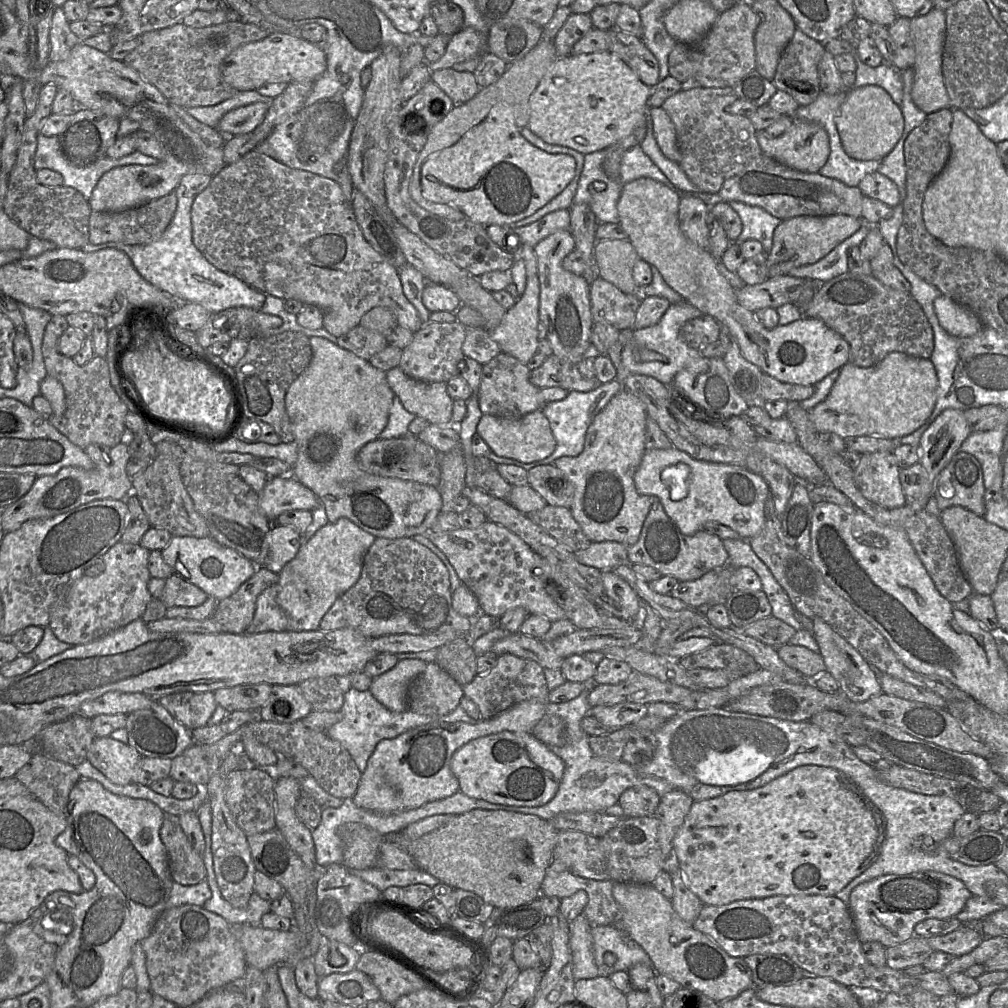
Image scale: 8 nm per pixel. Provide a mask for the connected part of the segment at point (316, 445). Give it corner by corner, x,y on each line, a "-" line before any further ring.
326,338
309,339
311,361
290,385
285,396
286,411
298,447
293,476
317,495
330,523
347,518
376,538
412,538
417,534
429,533
442,511
443,500
439,489
414,481
367,473
357,461
358,451
367,443
378,439
388,422
389,410
396,396
387,382
386,372

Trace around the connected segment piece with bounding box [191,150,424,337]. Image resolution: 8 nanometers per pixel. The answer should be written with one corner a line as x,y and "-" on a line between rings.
251,151
235,163
225,165
212,177
209,186
195,196
191,209
193,243
204,257
219,270
235,276
247,285
265,294
271,294
283,300
295,299
305,305
315,305
323,312
323,327
332,335
340,337
360,324
362,316
375,307
386,307
393,311
397,324
413,333
417,332
424,324
415,307
407,300
403,293
399,277
399,270
388,263
366,241
359,227
352,202
349,202
338,182
323,176
299,169
290,168
279,161

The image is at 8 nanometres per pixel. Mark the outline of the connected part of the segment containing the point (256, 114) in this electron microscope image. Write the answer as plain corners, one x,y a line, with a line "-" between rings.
256,102
233,109
218,123
217,129
224,135
239,136
253,132
264,120
268,103

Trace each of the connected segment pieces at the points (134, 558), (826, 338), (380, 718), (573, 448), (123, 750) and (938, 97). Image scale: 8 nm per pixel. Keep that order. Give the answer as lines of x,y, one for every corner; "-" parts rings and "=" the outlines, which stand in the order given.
114,544
97,562
73,582
64,602
50,609
48,626
56,638
76,646
92,642
141,618
152,596
148,590
150,550
138,544
=
638,178
628,182
622,188
617,202
619,224
626,232
640,259
653,265
660,272
664,281
683,300
699,309
703,315
710,315
719,324
725,325
738,343
743,357
767,374
781,382
814,386
825,376
840,369
849,361
850,346
836,331
817,318
802,317
798,321
784,326
766,328
754,317
754,313
739,304
735,290
719,272
718,263
710,251
704,250
689,240
679,225
680,194
675,189
651,178
=
351,687
344,693
343,706
339,710
340,720
326,730
326,734
339,742
351,755
358,770
362,774
376,745
384,739
393,739
404,732
432,722
444,722
455,719
457,722
475,724
477,721
471,718
459,705
453,712
443,716
421,715
406,710
393,712
378,702
369,690
359,691
=
612,380
604,384
599,384
595,389
588,392
569,391
568,395
563,400
544,404
539,410
541,410
548,419
552,434
556,440
555,450
547,458
532,463
523,463
511,458
497,456
493,452
489,452
485,458
495,464
519,466
529,471
537,466
553,464
556,459
563,456
576,457
583,451
587,429
595,416
607,405
611,398
621,390
621,384
617,380
=
104,736
94,737
86,759
114,784
127,785
132,782
140,758
133,747
=
932,8
927,14
910,19
911,37
915,48
914,82
911,97
914,104
926,114
951,108
942,73
942,56
946,35
946,13

